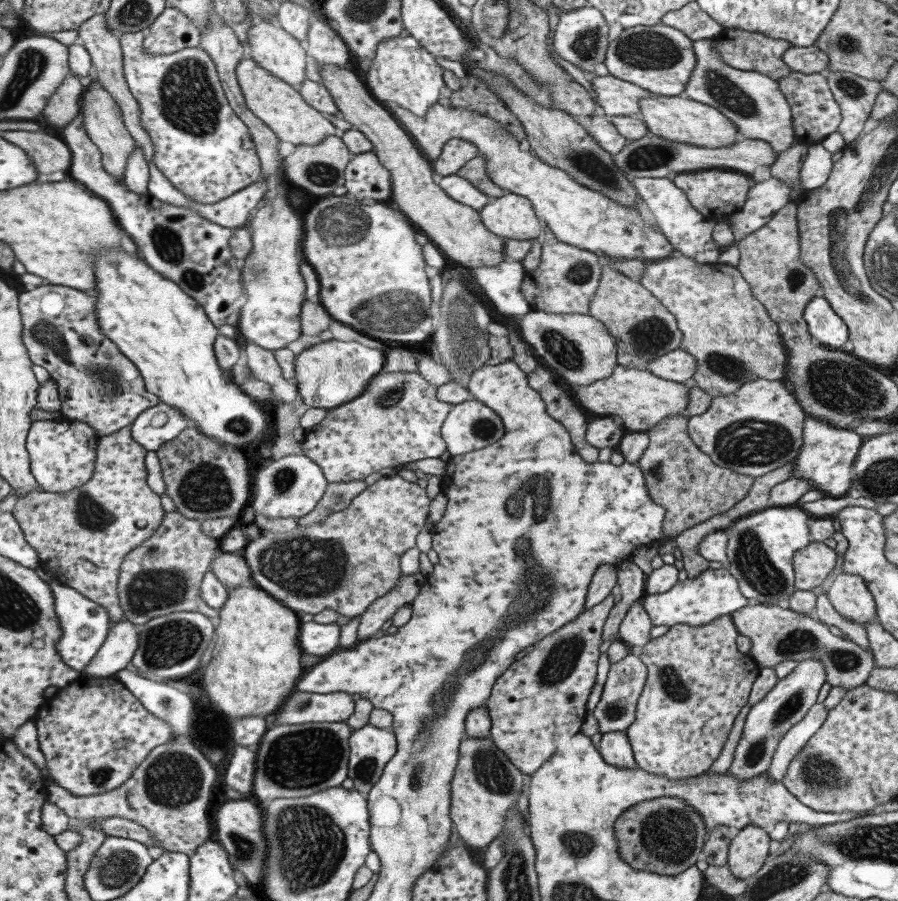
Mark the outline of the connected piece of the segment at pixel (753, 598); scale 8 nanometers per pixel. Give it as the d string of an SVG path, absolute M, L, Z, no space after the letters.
M792 506L768 507L748 514L735 521L729 528L723 530L728 536L725 548L726 570L735 578L739 592L749 601L751 605L784 605L788 596L796 590L794 584L794 573L792 570L793 553L813 540L809 538L809 524L813 522L805 511Z

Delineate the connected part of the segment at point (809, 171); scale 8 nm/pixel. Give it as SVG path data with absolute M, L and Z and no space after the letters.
M819 143L805 144L807 153L798 172L798 186L803 192L820 187L829 176L832 164L831 156Z

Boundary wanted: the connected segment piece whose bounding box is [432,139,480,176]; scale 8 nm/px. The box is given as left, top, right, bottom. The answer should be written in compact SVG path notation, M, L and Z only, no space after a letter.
M467 139L450 140L448 144L445 144L440 159L432 162L434 172L441 176L455 174L464 164L477 156L480 156L479 148L475 148L475 144L467 142Z

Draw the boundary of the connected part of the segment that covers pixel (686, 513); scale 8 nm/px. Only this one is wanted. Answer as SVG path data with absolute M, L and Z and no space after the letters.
M674 414L673 416L666 416L653 428L645 431L648 436L648 445L636 463L644 476L644 485L649 499L665 509L661 543L675 540L675 537L687 528L703 523L711 516L729 511L733 505L745 498L745 494L749 492L754 481L752 476L742 475L728 468L717 466L704 452L701 452L689 438L686 431L687 421L687 417Z

